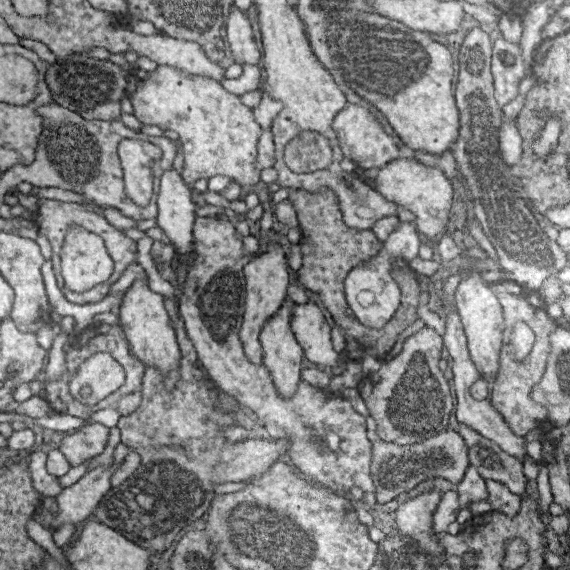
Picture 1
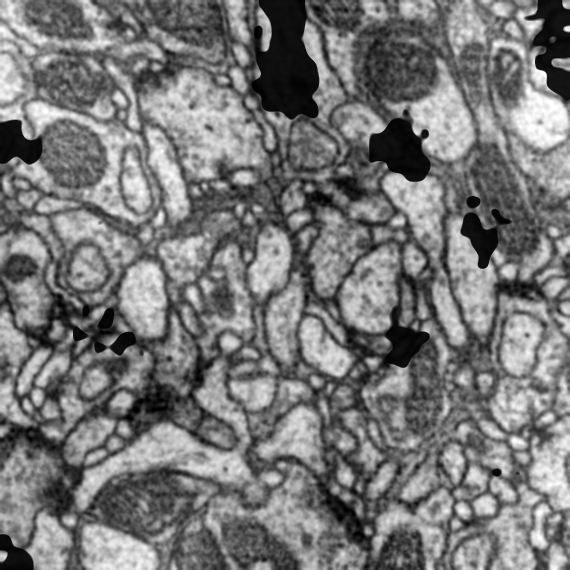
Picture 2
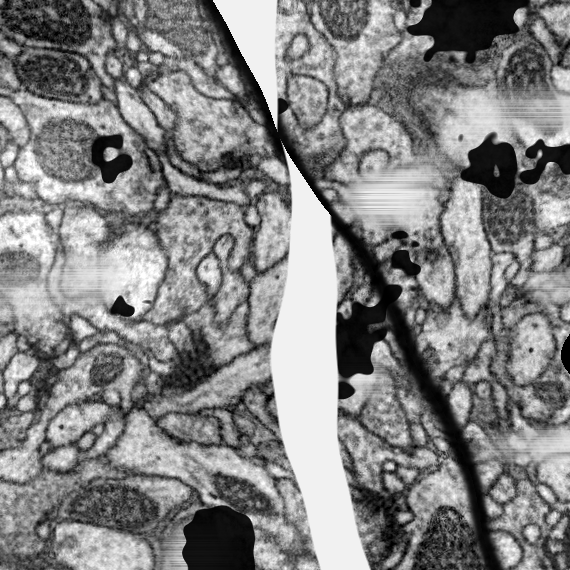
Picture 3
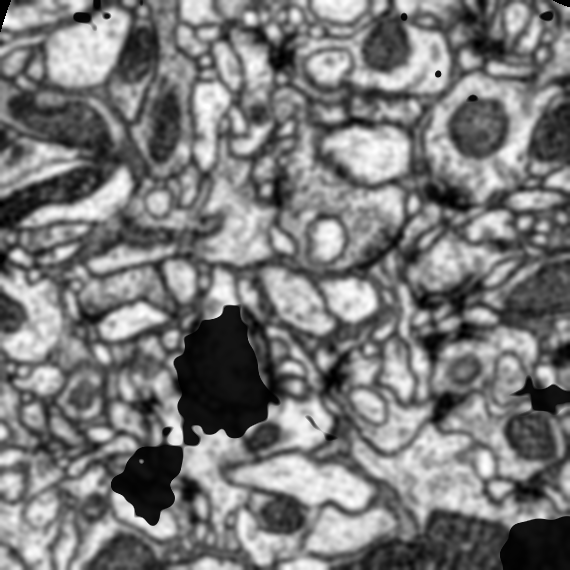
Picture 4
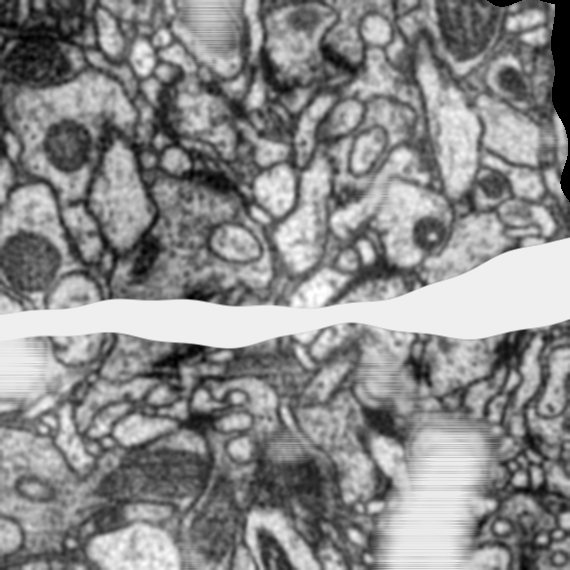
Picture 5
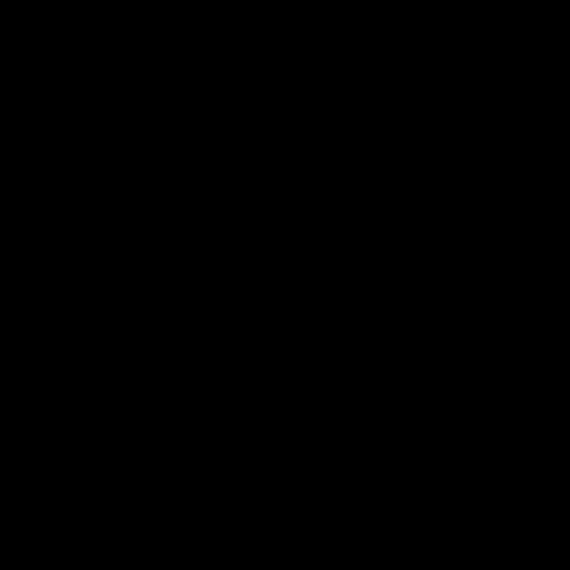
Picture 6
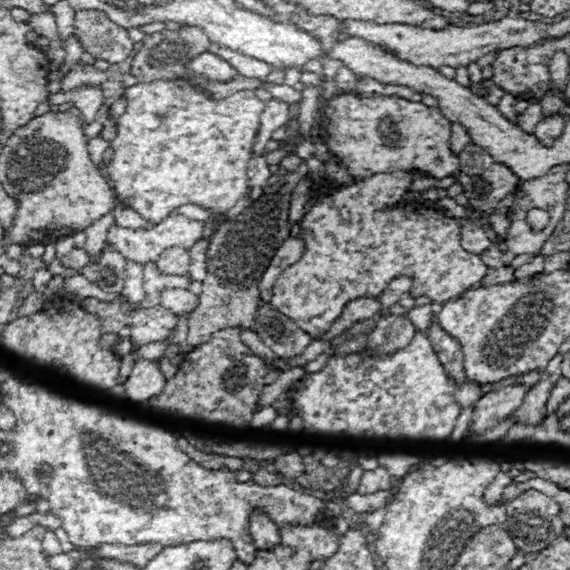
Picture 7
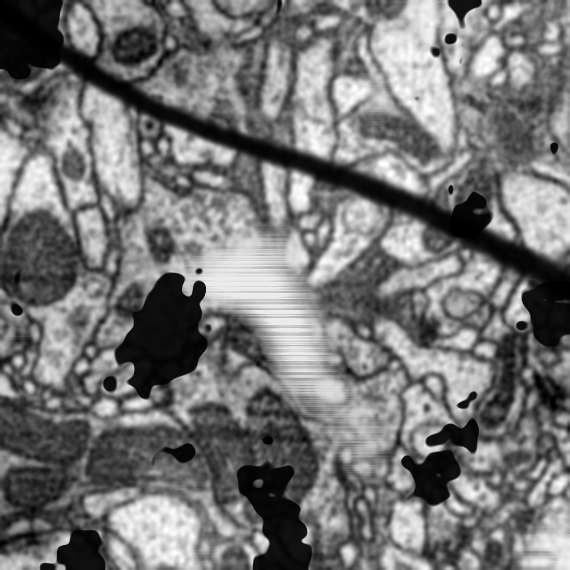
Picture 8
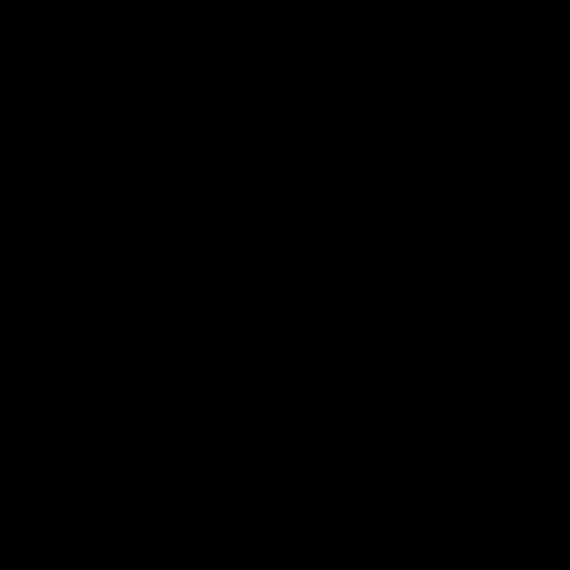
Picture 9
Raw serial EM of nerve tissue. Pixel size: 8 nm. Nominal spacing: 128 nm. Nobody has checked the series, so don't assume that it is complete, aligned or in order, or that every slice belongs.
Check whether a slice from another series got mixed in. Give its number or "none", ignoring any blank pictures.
7

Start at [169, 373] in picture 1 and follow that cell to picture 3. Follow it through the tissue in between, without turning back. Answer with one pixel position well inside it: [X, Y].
[132, 272]

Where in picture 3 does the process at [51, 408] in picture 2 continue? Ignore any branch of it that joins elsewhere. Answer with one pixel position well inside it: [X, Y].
[12, 511]

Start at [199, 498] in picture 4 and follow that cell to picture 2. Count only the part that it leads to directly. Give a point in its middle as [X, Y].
[500, 193]

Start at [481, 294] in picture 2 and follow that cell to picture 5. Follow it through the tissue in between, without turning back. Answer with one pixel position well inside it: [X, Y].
[455, 127]

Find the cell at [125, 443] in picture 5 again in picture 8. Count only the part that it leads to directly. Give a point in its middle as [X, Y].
[109, 408]

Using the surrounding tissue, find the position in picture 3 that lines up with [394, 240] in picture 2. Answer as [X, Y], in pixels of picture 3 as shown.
[399, 245]

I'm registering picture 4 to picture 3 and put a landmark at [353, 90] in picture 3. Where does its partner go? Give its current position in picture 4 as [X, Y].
[451, 416]

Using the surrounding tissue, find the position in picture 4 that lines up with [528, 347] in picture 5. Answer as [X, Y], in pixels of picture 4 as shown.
[185, 503]

